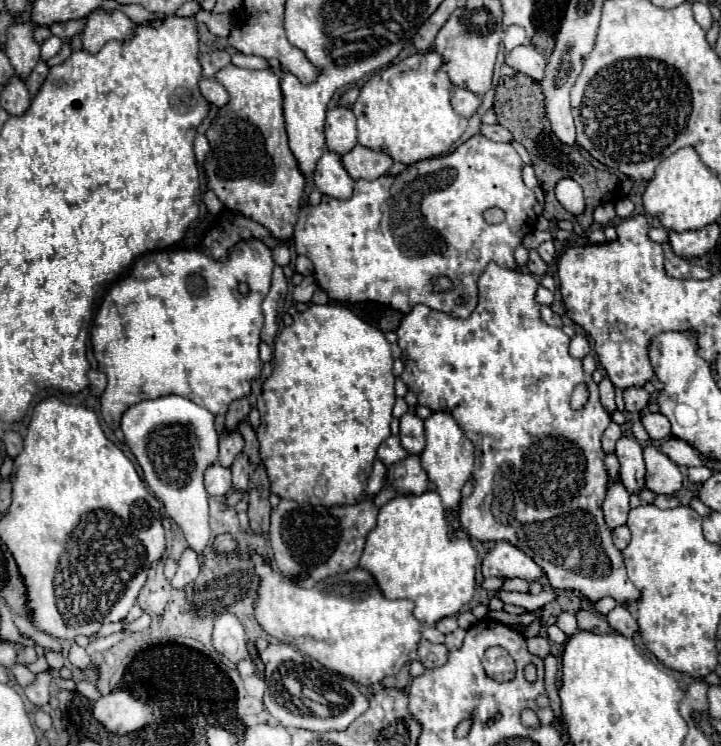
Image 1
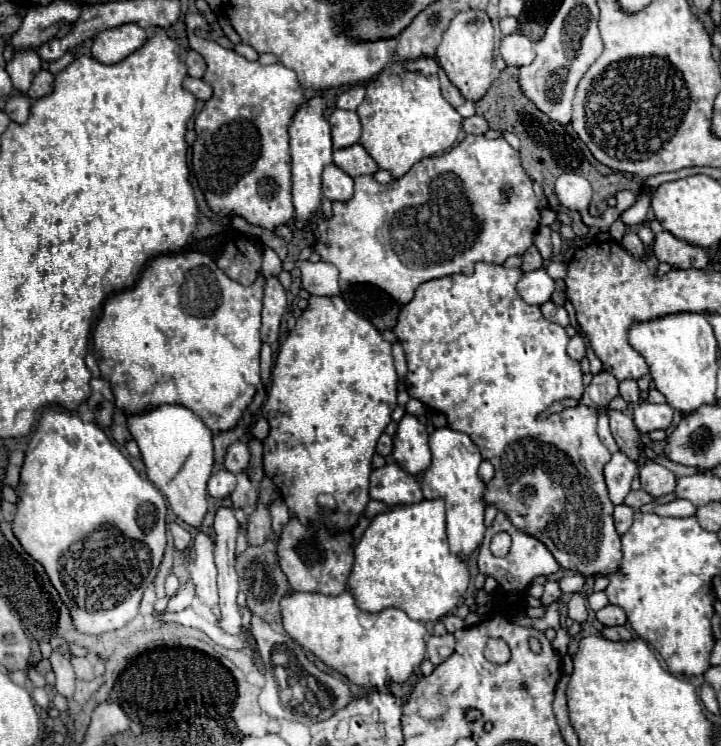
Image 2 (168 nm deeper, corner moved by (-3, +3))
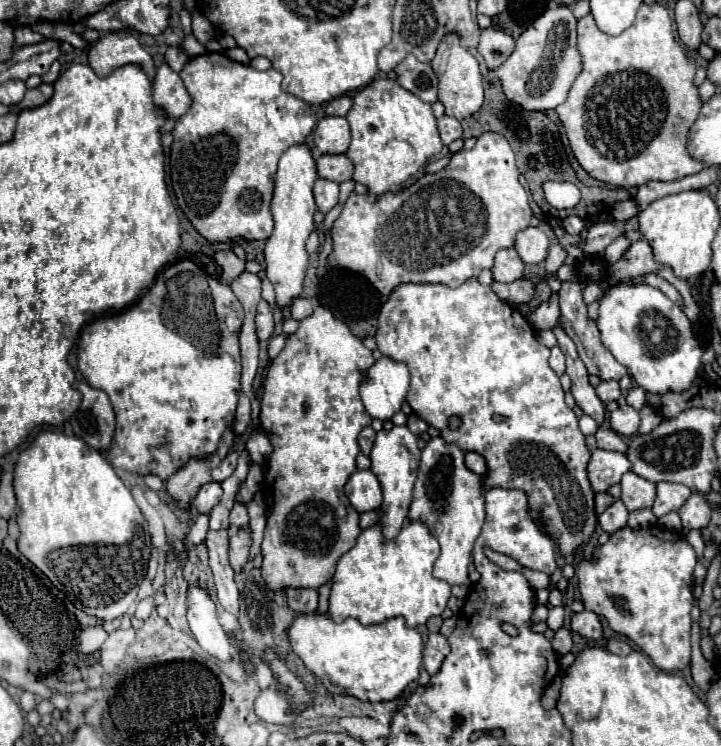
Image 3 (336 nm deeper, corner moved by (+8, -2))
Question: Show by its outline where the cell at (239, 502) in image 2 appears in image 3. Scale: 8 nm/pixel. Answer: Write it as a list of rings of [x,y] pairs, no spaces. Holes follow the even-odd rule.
[[[235,502],[233,510],[231,510],[231,524],[237,528],[245,528],[249,524],[249,514],[247,514],[247,506],[243,502]]]

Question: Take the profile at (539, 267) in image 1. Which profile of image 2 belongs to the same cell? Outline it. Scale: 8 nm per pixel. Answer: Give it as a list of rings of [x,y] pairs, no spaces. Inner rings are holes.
[[[534,245],[528,247],[528,249],[524,251],[524,255],[522,255],[522,265],[520,265],[520,269],[522,269],[522,271],[534,271],[534,269],[540,269],[542,265],[544,265],[544,261],[542,261],[538,249],[536,249]]]

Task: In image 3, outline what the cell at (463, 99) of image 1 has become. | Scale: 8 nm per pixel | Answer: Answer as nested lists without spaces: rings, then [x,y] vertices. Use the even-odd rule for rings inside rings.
[[[409,54],[397,68],[397,80],[403,88],[417,94],[421,100],[435,104],[439,100],[439,82],[429,64],[419,62],[413,54]]]

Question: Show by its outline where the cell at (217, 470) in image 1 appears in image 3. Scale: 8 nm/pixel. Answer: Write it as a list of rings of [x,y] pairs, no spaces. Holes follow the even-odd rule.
[[[209,482],[209,484],[201,486],[201,490],[197,492],[193,504],[195,504],[197,510],[207,514],[219,500],[221,500],[221,484],[219,482]]]

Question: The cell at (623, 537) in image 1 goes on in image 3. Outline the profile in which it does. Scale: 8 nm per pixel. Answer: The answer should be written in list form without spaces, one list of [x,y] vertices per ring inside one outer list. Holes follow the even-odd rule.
[[[617,500],[615,504],[611,504],[611,506],[599,516],[599,526],[601,526],[603,532],[611,534],[611,532],[615,532],[615,530],[619,530],[619,528],[623,528],[623,526],[627,524],[627,516],[629,516],[629,512],[627,512],[625,504],[623,504],[621,500]]]

